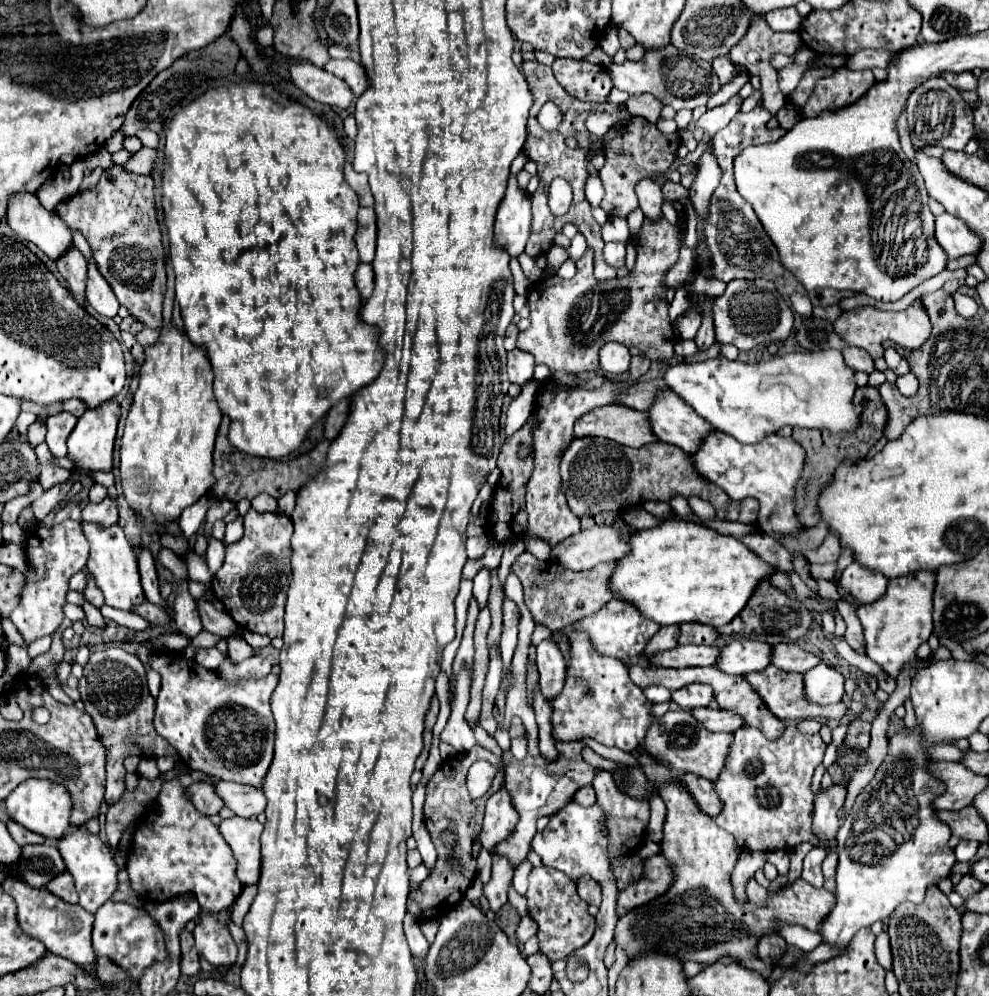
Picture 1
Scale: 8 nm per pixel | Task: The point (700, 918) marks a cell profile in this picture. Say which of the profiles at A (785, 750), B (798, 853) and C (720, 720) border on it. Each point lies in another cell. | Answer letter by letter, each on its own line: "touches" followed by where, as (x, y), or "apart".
A: touches (727, 832)
B: touches (784, 884)
C: apart

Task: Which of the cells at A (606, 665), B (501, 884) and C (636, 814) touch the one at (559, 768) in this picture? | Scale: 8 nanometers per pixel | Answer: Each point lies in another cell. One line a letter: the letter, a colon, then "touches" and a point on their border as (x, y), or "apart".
A: touches (569, 741)
B: touches (505, 856)
C: touches (593, 777)

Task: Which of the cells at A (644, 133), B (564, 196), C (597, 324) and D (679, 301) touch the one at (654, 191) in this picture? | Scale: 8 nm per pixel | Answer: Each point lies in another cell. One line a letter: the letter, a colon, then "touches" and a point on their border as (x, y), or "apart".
A: touches (635, 191)
B: apart
C: touches (653, 220)
D: apart

